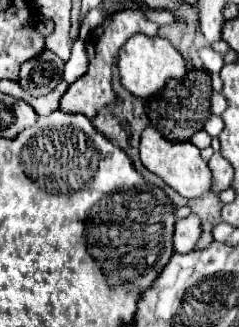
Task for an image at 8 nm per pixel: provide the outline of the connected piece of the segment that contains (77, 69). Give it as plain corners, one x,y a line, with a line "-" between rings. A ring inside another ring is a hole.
76,40
74,46
72,46
72,56
66,62
66,66
64,66
62,80
72,84
86,72
86,68
88,68
88,58
86,58
86,50
84,50
84,42

